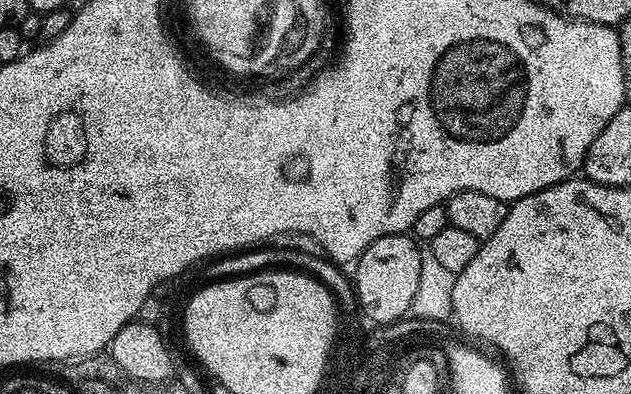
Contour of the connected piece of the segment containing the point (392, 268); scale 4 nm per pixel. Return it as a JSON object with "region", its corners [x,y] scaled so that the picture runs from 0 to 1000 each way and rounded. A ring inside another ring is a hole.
{"region":[[[642,591],[599,604],[583,619],[583,629],[564,657],[558,723],[566,774],[574,774],[588,820],[629,817],[650,797],[653,751],[659,751],[659,718],[666,711],[669,647],[664,617],[648,591]]]}

